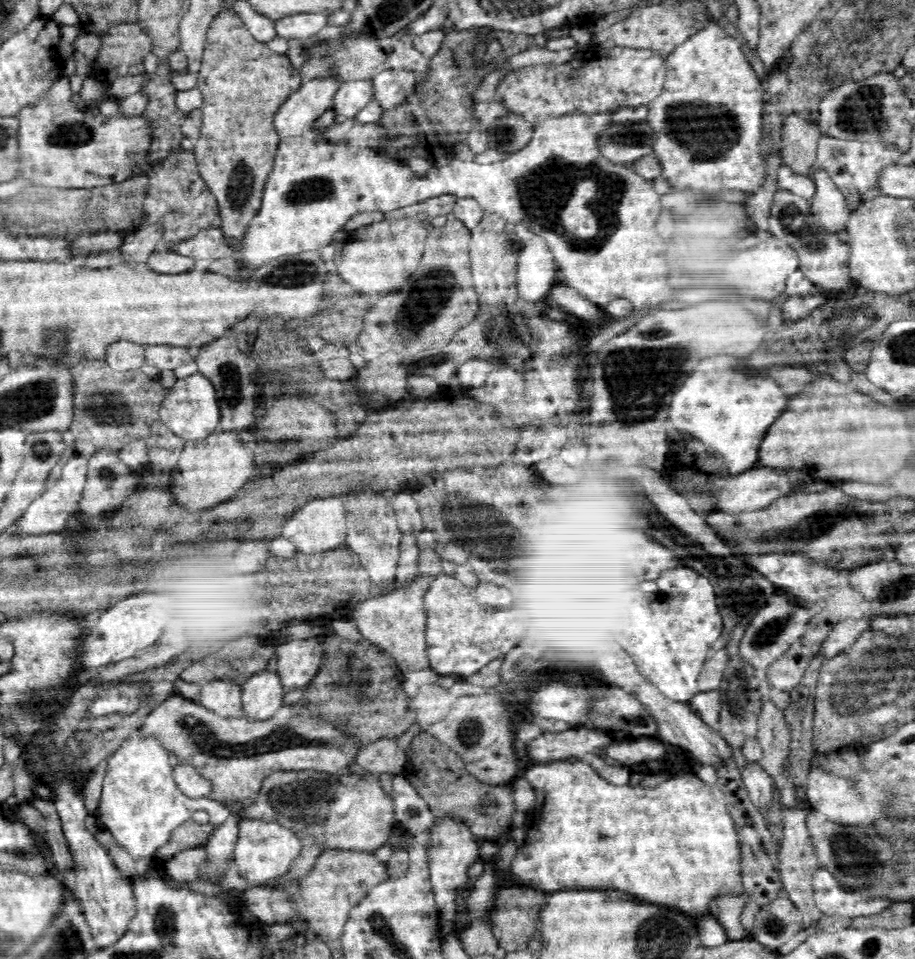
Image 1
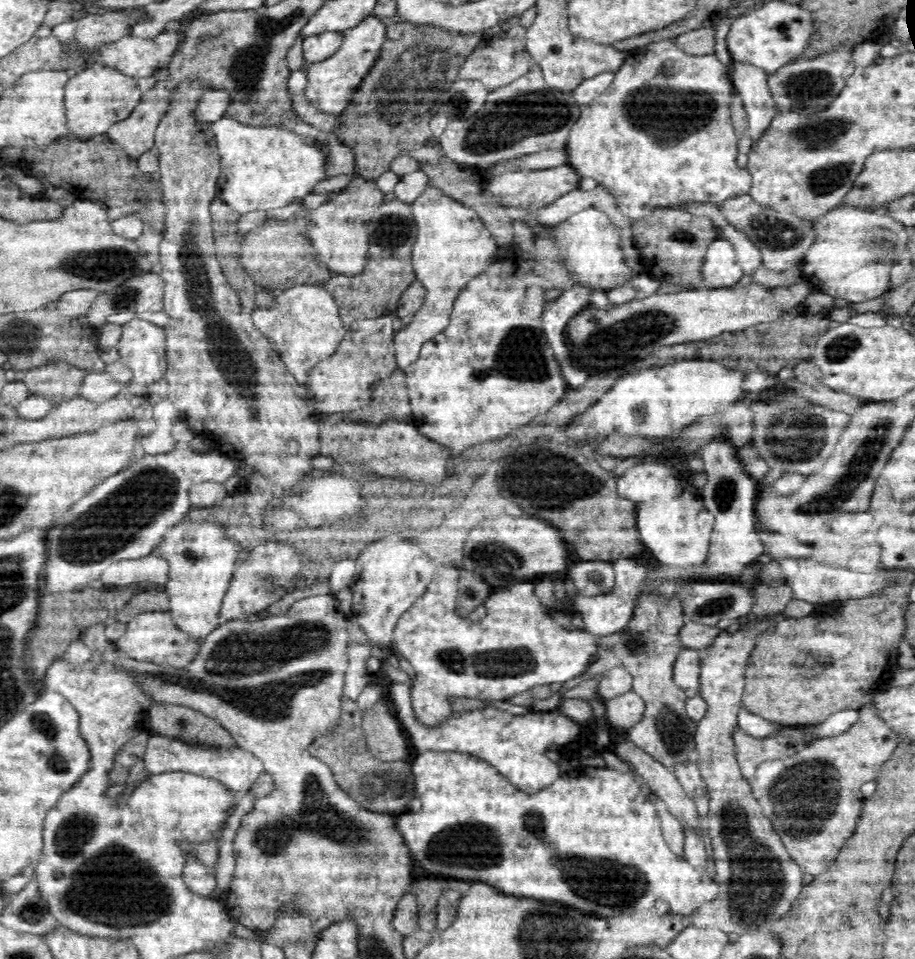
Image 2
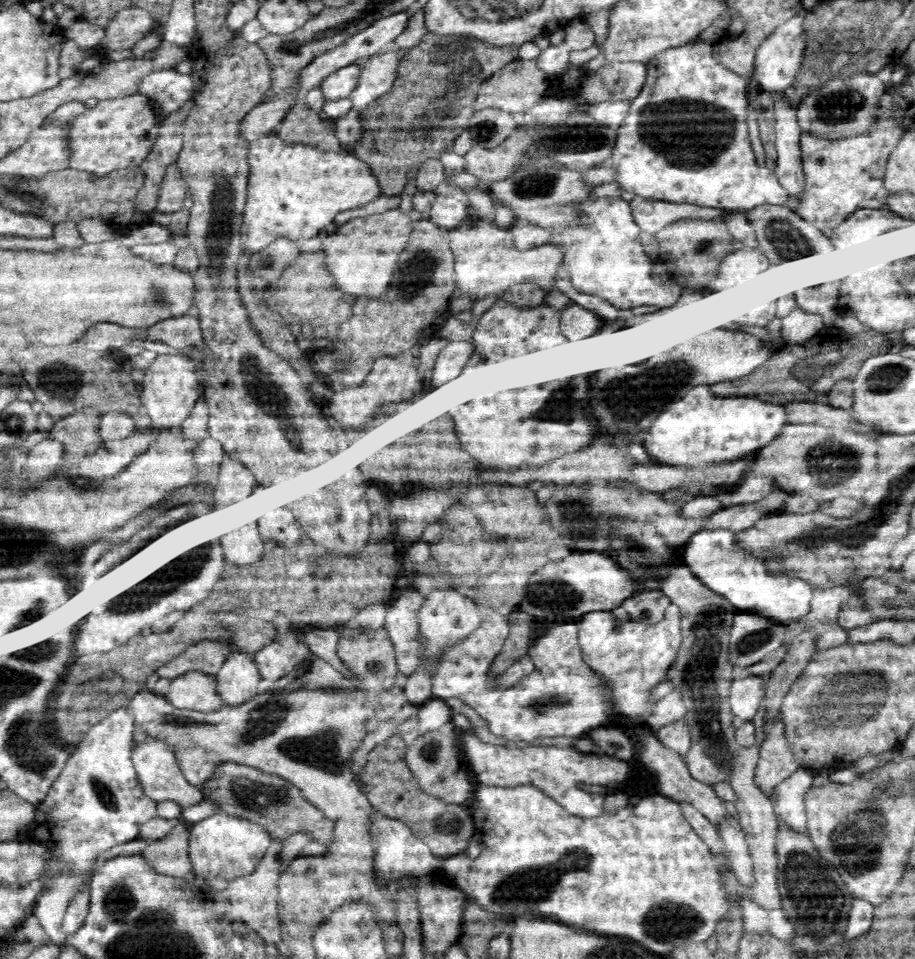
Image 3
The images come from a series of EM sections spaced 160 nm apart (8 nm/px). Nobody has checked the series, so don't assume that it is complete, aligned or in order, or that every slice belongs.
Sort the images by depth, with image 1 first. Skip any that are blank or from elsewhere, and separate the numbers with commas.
1, 3, 2

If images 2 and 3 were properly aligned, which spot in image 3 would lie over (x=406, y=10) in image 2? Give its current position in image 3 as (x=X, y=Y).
(x=427, y=38)

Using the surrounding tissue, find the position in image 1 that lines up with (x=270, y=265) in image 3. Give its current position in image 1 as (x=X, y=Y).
(x=292, y=277)

